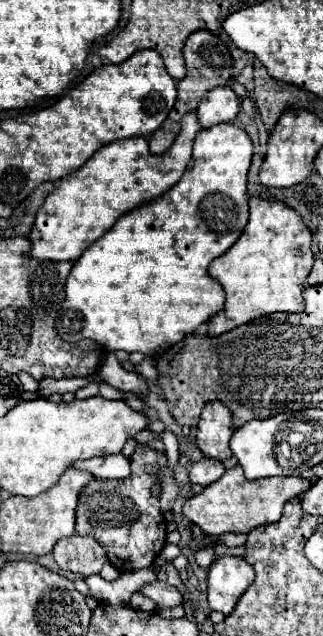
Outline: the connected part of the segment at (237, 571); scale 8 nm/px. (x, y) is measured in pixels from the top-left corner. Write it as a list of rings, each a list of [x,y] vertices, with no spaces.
[[[224,555],[218,557],[208,569],[208,603],[212,611],[224,615],[232,613],[232,607],[240,595],[250,587],[254,569],[244,557]]]

